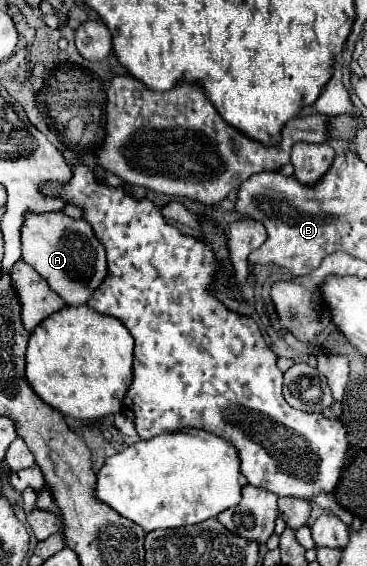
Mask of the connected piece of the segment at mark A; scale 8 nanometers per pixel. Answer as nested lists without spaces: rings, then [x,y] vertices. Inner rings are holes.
[[[26,212],[22,230],[22,260],[30,264],[68,306],[82,306],[106,278],[106,254],[86,220],[72,220],[62,212]]]

